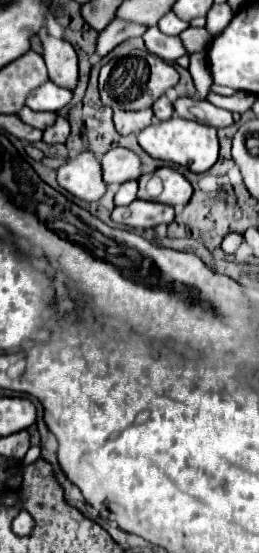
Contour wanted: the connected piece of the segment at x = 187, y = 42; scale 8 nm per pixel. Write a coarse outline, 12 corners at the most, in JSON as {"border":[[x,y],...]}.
{"border":[[188,28],[180,34],[188,54],[206,52],[212,36],[206,28]]}

